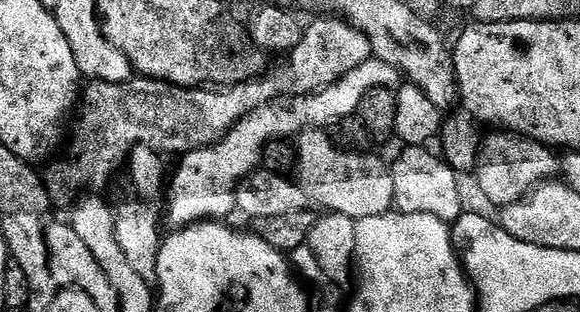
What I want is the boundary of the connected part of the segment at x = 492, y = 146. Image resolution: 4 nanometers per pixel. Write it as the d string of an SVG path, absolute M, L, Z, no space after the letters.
M490 131L481 138L476 166L478 189L495 207L511 205L526 196L543 181L557 178L560 157L553 148L541 145L530 137L520 137L509 131Z

